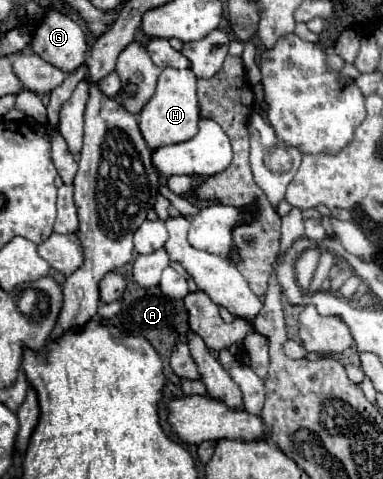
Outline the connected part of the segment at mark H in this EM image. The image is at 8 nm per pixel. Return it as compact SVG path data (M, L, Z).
M166 67L156 85L156 93L148 99L148 103L142 107L138 123L140 131L152 151L164 145L174 145L192 139L198 133L198 119L200 119L200 109L198 109L198 97L196 97L196 81L198 77L194 75L192 69L172 69Z

